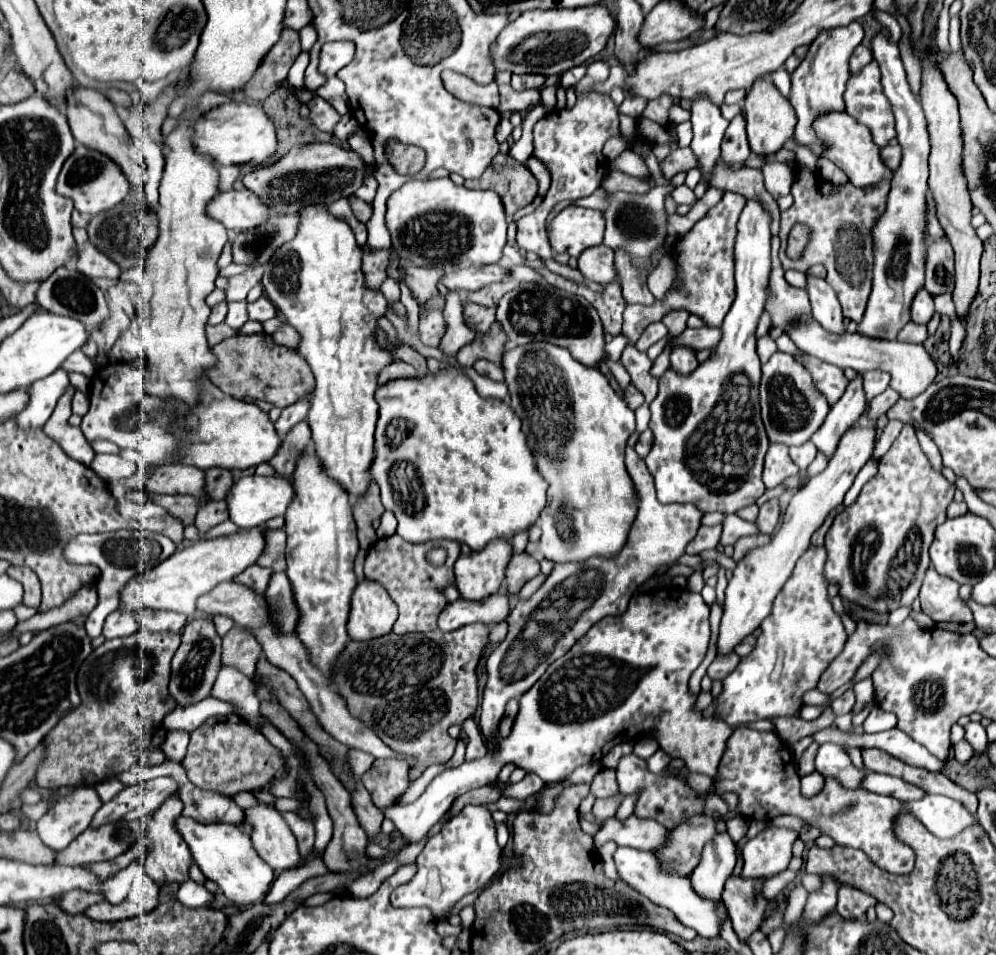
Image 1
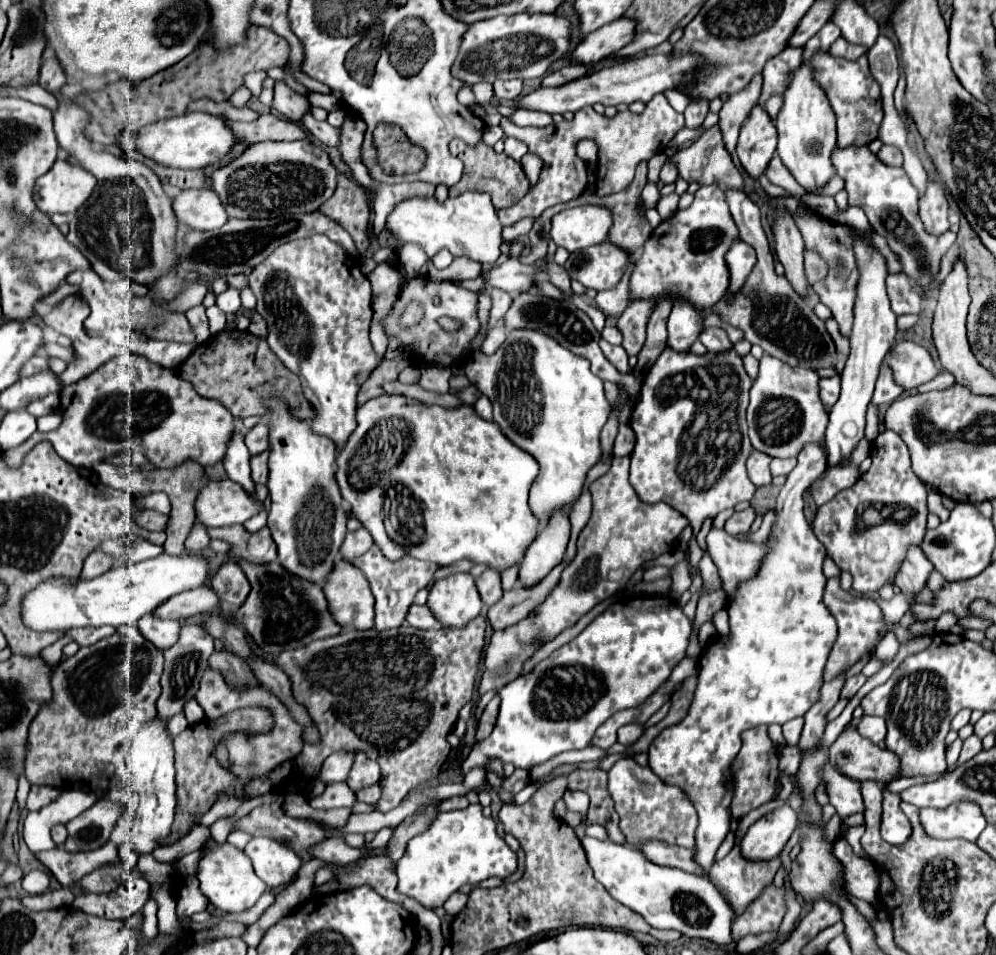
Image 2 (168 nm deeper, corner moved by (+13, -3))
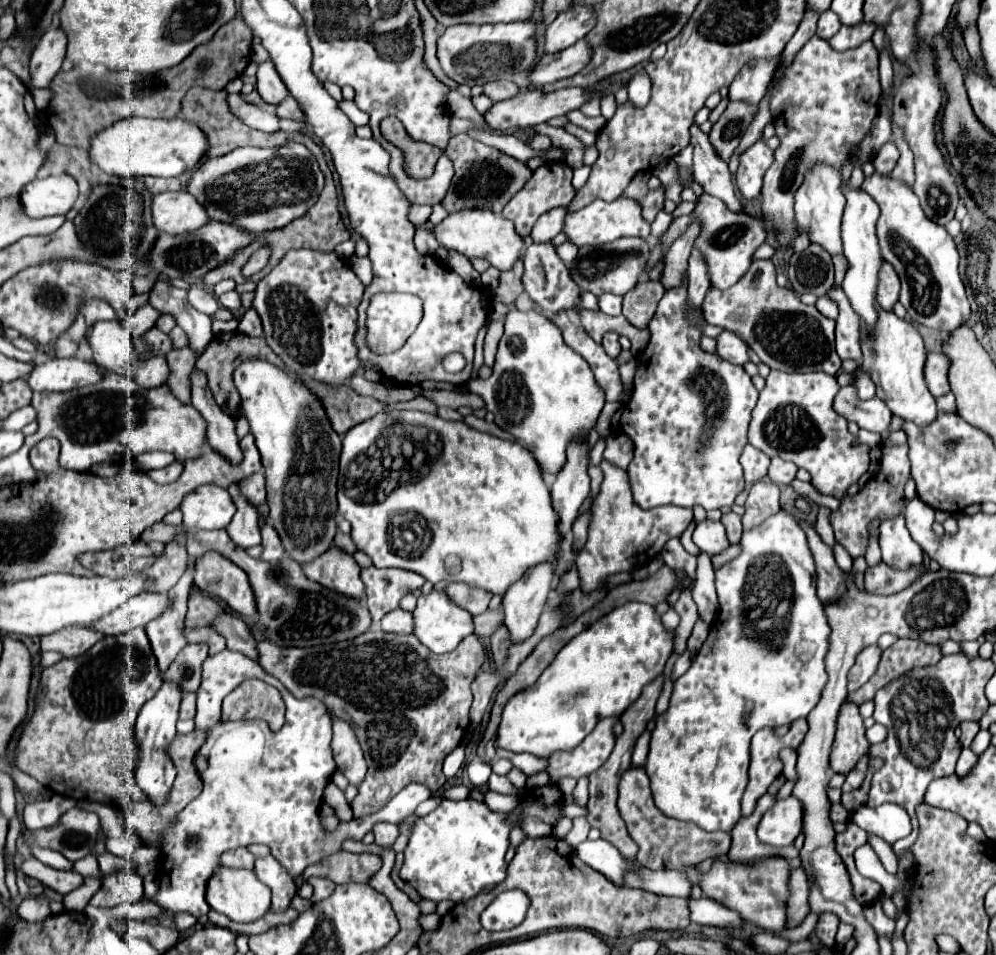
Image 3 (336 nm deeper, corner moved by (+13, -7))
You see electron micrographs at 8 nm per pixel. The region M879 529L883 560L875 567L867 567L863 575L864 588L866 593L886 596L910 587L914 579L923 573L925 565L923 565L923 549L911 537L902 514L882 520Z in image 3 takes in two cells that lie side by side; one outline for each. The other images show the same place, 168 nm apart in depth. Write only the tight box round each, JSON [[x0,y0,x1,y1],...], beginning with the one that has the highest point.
[[879,514,923,570],[863,560,924,596]]

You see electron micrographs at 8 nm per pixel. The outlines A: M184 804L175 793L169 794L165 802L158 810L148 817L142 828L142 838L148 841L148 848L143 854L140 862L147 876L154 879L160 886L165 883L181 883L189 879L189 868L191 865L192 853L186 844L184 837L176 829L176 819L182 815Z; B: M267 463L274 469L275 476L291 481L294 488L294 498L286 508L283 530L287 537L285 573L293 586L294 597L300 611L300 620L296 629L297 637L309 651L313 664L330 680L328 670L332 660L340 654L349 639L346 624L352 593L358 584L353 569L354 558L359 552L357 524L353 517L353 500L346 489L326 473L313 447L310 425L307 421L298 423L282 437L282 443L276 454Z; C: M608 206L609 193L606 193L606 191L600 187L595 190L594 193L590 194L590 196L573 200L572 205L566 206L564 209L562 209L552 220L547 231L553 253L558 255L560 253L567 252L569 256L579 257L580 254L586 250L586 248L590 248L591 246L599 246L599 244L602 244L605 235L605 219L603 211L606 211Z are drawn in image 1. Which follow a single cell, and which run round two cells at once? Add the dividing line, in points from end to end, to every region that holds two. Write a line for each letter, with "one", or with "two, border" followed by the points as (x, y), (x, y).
A: one
B: two, border (312, 443), (297, 457), (295, 467), (290, 476), (291, 480)
C: two, border (572, 205), (592, 206), (602, 211)

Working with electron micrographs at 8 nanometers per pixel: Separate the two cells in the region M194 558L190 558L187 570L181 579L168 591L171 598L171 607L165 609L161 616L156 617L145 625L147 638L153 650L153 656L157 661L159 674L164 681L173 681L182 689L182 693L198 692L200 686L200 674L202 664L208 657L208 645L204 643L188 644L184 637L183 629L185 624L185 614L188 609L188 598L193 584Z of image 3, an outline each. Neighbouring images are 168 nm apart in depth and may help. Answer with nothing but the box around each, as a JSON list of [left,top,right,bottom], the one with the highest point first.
[[145,558,194,676],[162,644,208,693]]

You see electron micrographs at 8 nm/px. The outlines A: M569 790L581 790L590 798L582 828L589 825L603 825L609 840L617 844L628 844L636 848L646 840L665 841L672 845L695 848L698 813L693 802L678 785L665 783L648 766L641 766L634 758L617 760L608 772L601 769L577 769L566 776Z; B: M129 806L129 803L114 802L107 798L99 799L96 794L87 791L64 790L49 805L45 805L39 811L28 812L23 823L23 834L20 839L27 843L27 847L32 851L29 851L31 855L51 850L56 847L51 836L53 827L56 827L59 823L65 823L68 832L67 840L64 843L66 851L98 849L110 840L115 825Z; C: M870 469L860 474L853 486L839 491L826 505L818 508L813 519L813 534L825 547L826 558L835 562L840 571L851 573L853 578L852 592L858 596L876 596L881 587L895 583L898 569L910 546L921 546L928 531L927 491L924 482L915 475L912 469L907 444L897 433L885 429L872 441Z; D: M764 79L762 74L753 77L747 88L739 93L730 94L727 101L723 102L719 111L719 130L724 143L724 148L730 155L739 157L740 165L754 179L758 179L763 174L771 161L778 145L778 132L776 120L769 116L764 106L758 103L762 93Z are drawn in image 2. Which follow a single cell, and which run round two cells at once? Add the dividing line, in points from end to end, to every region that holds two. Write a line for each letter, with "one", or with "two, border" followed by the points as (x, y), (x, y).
A: two, border (607, 772), (607, 789), (614, 810), (618, 814), (618, 826), (626, 843)
B: two, border (98, 798), (78, 816), (65, 823)
C: one
D: two, border (757, 101), (740, 126), (735, 143), (736, 152)

